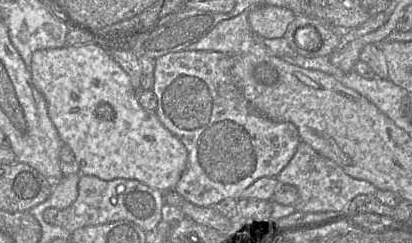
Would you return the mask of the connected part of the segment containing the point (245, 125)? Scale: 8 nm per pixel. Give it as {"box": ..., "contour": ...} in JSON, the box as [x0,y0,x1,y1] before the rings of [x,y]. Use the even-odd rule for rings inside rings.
{"box":[154,50,301,207],"contour":[[[185,50],[156,59],[154,86],[156,115],[160,122],[185,146],[187,165],[175,191],[200,207],[213,207],[224,199],[241,198],[243,191],[262,177],[277,177],[294,156],[301,139],[296,126],[276,122],[256,111],[234,83],[232,69],[237,56],[213,51]]]}

